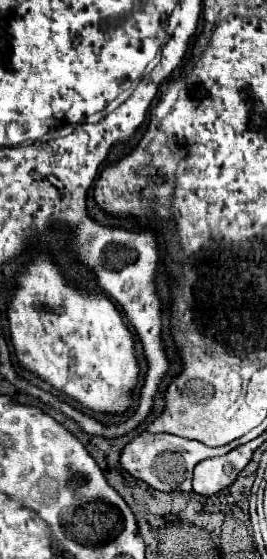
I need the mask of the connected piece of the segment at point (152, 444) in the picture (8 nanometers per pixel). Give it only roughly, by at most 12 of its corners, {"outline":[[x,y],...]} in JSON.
{"outline":[[142,432],[120,464],[160,492],[192,492],[192,470],[228,454],[244,436],[208,448]]}

